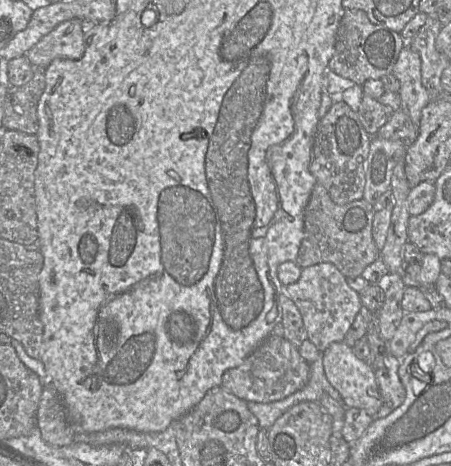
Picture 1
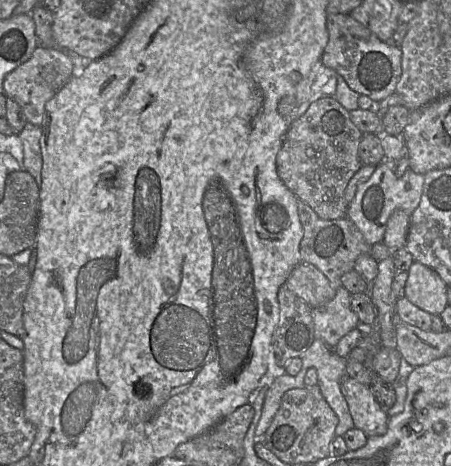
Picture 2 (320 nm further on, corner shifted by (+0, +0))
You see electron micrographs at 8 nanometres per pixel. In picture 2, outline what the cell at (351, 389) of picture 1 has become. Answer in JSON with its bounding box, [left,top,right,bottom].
[341,376,390,437]

